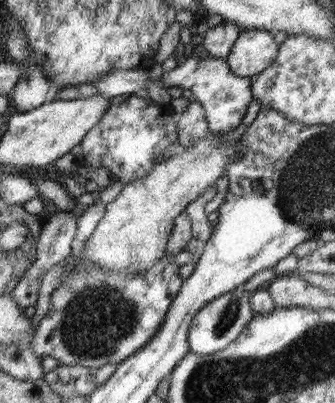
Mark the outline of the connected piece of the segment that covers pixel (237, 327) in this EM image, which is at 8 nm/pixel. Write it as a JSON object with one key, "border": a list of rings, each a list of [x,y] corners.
{"border":[[[238,285],[233,291],[212,299],[207,305],[204,305],[192,319],[187,336],[189,349],[197,355],[210,355],[218,351],[222,352],[229,347],[230,343],[242,334],[249,321],[254,318],[250,297],[251,293],[244,289],[243,285]]]}

